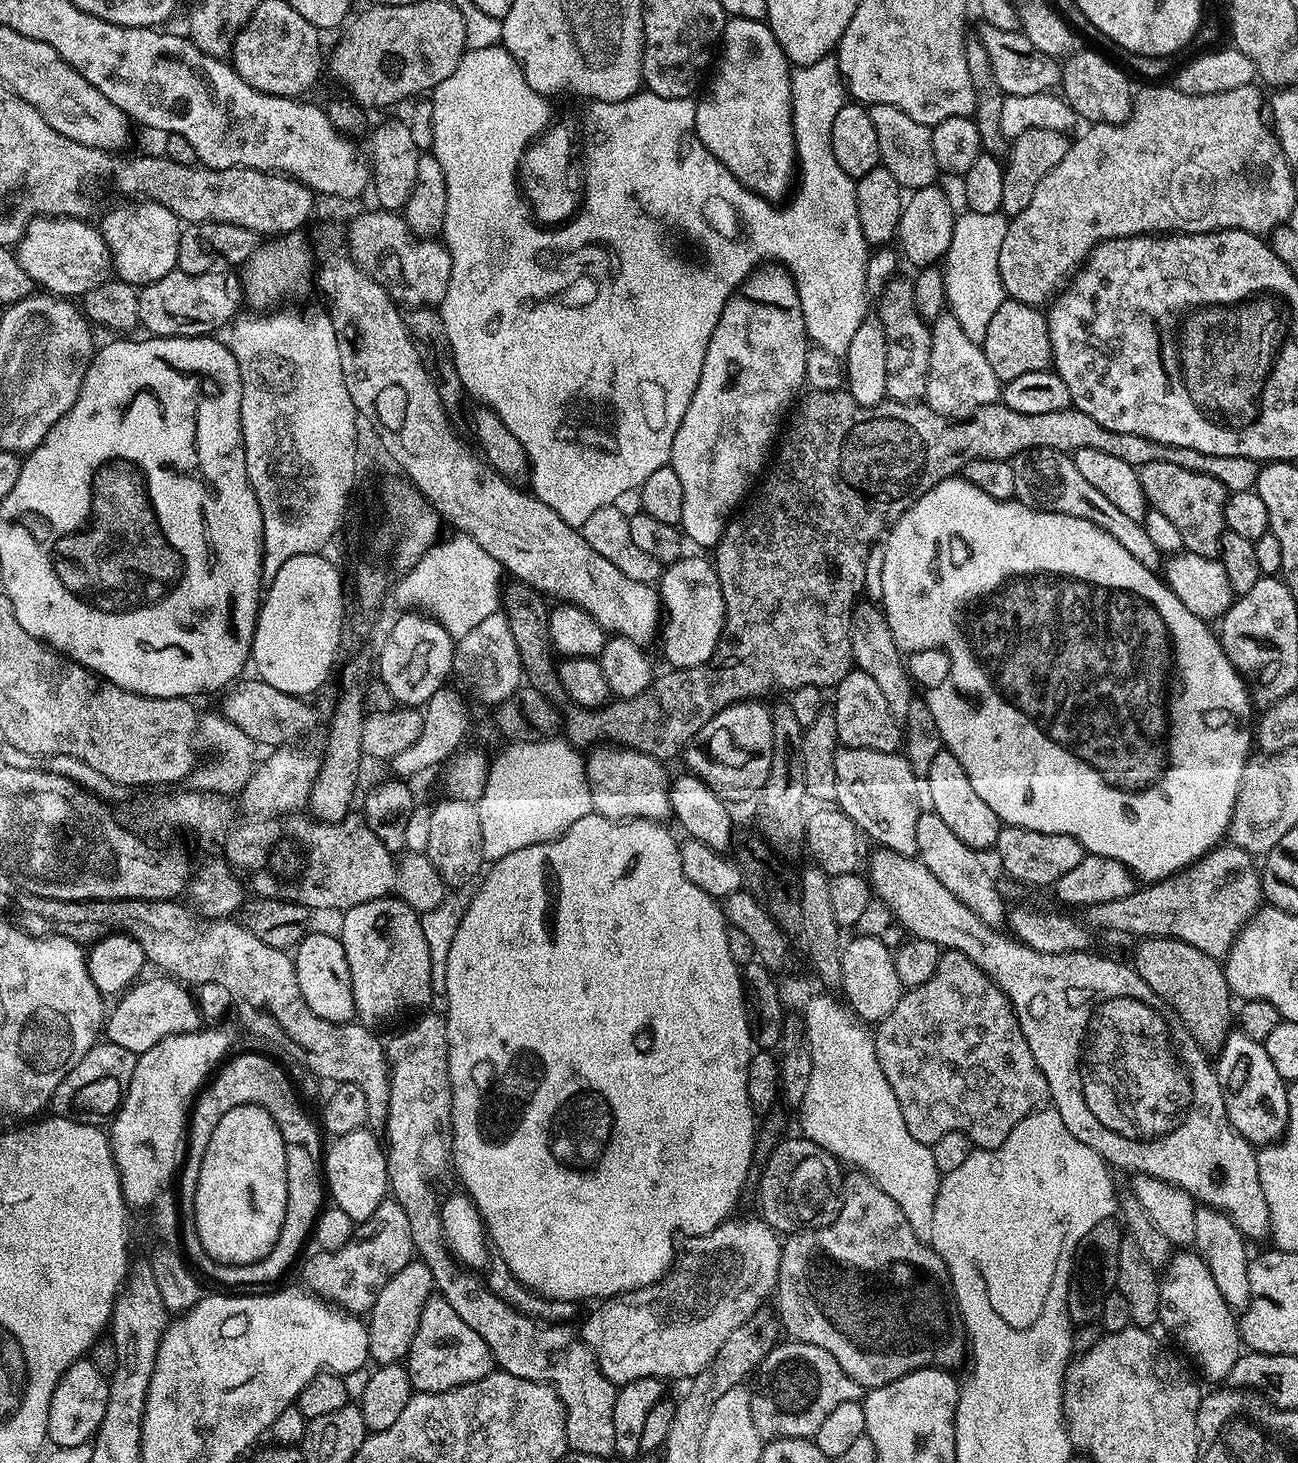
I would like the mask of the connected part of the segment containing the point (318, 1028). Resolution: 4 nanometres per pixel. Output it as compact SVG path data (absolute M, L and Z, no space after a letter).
M31 894L17 895L16 901L12 903L11 911L16 912L14 917L15 923L19 927L23 928L25 932L31 932L33 934L47 934L49 936L65 936L71 940L76 941L81 946L91 945L97 940L103 940L105 936L115 933L117 930L123 930L135 944L142 946L145 957L149 961L152 960L161 968L161 973L167 974L171 979L179 981L180 984L187 986L189 989L196 990L200 988L200 992L204 996L213 996L216 1000L221 1000L224 1004L229 1004L230 1007L236 1011L236 1016L253 1032L256 1038L268 1038L270 1040L284 1041L289 1046L293 1047L295 1051L298 1051L304 1057L306 1066L314 1072L314 1074L320 1077L321 1081L335 1082L336 1084L356 1084L358 1090L362 1090L362 1094L366 1094L366 1106L368 1107L368 1123L367 1127L371 1131L380 1134L385 1131L388 1123L388 1103L390 1102L390 1078L388 1077L388 1054L385 1045L380 1044L380 1040L375 1036L371 1027L365 1027L359 1022L353 1022L350 1024L335 1024L334 1022L326 1022L326 1018L318 1018L318 1014L314 1014L314 1010L310 1010L310 1006L306 1006L306 998L302 998L302 990L298 990L298 974L296 973L295 959L285 949L275 948L274 946L266 946L266 942L262 942L262 938L254 938L254 934L250 934L250 930L244 927L243 923L237 922L235 919L225 918L222 920L210 920L207 918L201 918L199 915L194 914L191 907L183 908L180 905L179 899L174 900L47 900L41 896L33 896Z

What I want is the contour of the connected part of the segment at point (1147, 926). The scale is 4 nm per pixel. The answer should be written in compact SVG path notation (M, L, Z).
M1217 846L1202 860L1197 860L1191 868L1149 886L1141 887L1126 894L1126 898L1114 898L1114 902L1102 902L1087 909L1086 916L1096 928L1105 928L1108 932L1125 932L1135 938L1174 938L1210 954L1210 958L1223 961L1238 938L1240 931L1252 921L1260 911L1264 900L1264 891L1260 885L1261 869L1257 857L1251 852L1235 846Z

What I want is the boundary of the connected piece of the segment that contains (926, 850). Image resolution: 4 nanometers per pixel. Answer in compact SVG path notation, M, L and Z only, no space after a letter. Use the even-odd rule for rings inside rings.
M931 810L921 811L917 837L916 856L924 863L926 870L930 870L930 874L934 874L934 878L938 878L938 882L942 882L942 886L946 886L946 890L958 898L958 902L970 906L970 910L974 910L974 914L978 914L978 918L982 918L989 928L999 929L1006 920L1006 905L980 857L983 855L977 849L966 846L966 842L961 842L950 826L946 826L946 822L942 822L942 818Z

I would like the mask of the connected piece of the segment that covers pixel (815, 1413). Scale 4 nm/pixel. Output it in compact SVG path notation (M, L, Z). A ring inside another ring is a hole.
M777 1343L775 1348L768 1351L750 1384L752 1393L750 1414L754 1418L754 1426L758 1430L760 1439L765 1442L778 1438L806 1440L815 1437L818 1426L822 1426L822 1422L826 1418L826 1414L830 1414L830 1410L842 1406L842 1402L860 1400L866 1391L858 1382L854 1382L854 1378L850 1378L846 1374L846 1370L842 1370L842 1366L838 1366L838 1362L834 1362L834 1358L830 1354L826 1354L826 1350L813 1344L787 1343Z

